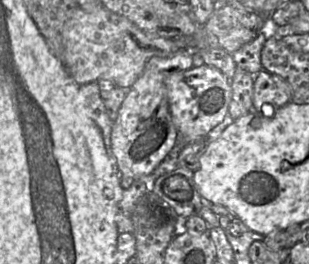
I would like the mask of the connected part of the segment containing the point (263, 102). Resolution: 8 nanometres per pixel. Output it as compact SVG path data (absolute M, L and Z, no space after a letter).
M264 69L254 76L253 84L253 109L264 117L272 117L275 110L292 101L290 85L280 76Z

